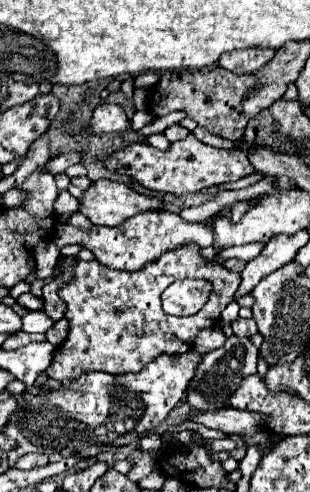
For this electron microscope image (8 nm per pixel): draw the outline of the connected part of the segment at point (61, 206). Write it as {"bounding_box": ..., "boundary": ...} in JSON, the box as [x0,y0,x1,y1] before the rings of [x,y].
{"bounding_box":[54,190,80,215],"boundary":[[[60,190],[54,204],[54,210],[58,215],[74,213],[78,211],[80,201],[73,197],[68,191]]]}

